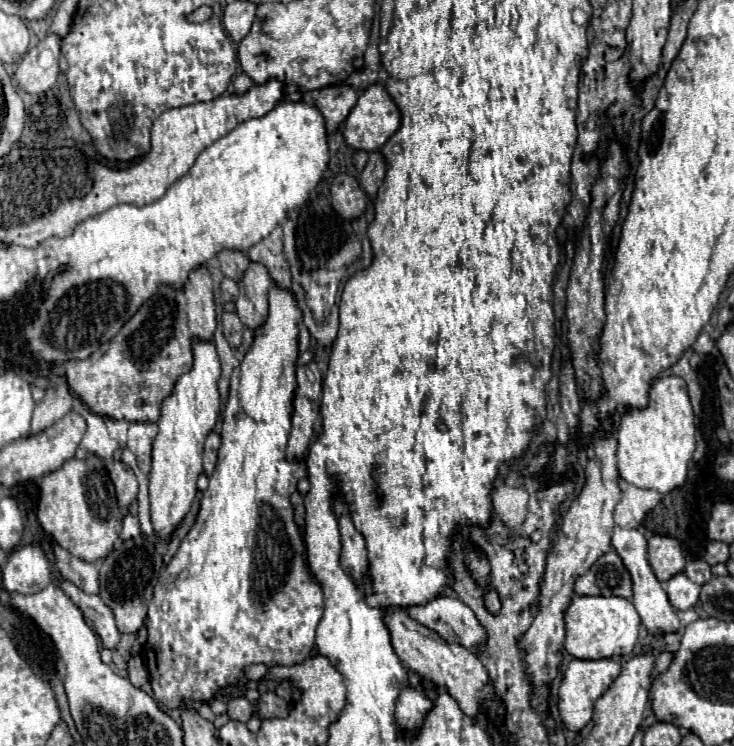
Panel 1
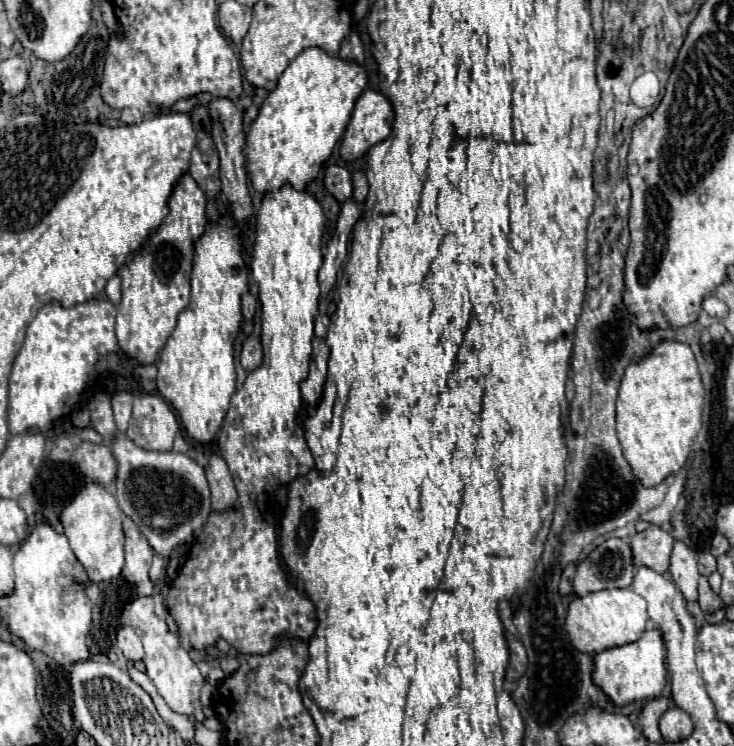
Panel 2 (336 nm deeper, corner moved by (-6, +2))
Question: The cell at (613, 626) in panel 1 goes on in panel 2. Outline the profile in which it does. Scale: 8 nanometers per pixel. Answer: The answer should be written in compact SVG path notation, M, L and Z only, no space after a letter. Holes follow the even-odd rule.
M612 588L592 592L582 598L574 598L568 606L566 616L566 632L572 640L572 646L584 654L598 654L614 646L624 646L636 642L646 630L648 614L646 600L638 596L632 588Z

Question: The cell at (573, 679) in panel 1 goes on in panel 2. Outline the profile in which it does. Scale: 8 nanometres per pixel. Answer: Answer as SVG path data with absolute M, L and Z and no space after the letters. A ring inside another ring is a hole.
M652 628L642 634L640 640L624 646L604 650L594 656L594 684L614 702L616 708L638 700L658 698L666 684L666 666L664 666L664 644L660 630Z

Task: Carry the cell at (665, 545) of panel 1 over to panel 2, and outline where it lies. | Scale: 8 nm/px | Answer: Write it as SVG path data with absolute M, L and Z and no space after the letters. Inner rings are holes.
M650 526L644 532L636 532L630 536L632 556L636 566L648 566L660 574L670 568L670 554L674 546L674 538L660 526Z

